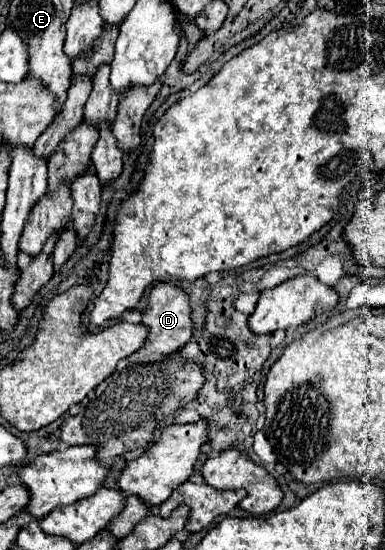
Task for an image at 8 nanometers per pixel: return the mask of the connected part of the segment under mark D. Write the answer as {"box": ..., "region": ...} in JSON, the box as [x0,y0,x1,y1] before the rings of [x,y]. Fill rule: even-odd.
{"box":[129,283,191,363],"region":[[[157,283],[149,293],[149,303],[143,311],[141,325],[147,327],[147,339],[143,347],[129,357],[131,363],[155,363],[161,361],[163,357],[177,353],[191,337],[191,307],[185,291],[169,283]]]}

